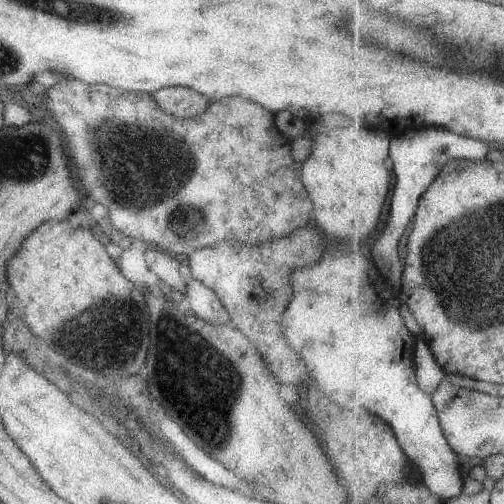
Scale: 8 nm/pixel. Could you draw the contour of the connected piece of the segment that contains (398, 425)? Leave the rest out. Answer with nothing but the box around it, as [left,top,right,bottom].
[283,248,465,500]

